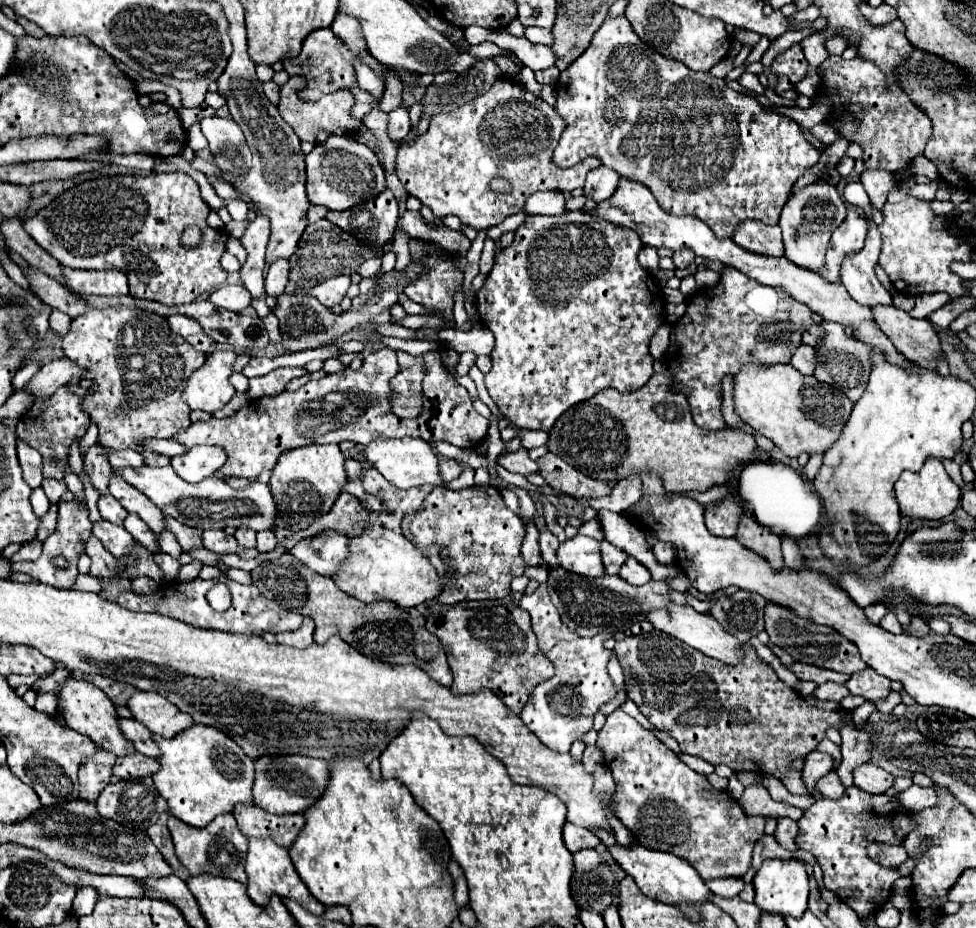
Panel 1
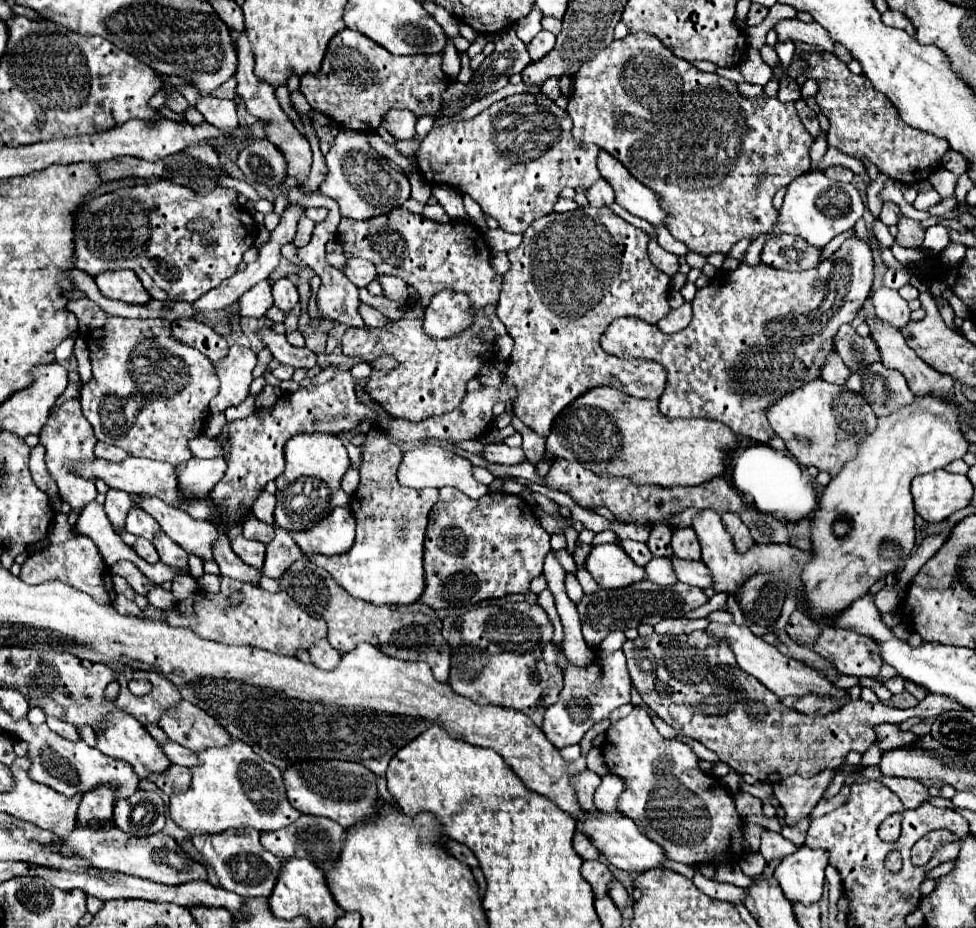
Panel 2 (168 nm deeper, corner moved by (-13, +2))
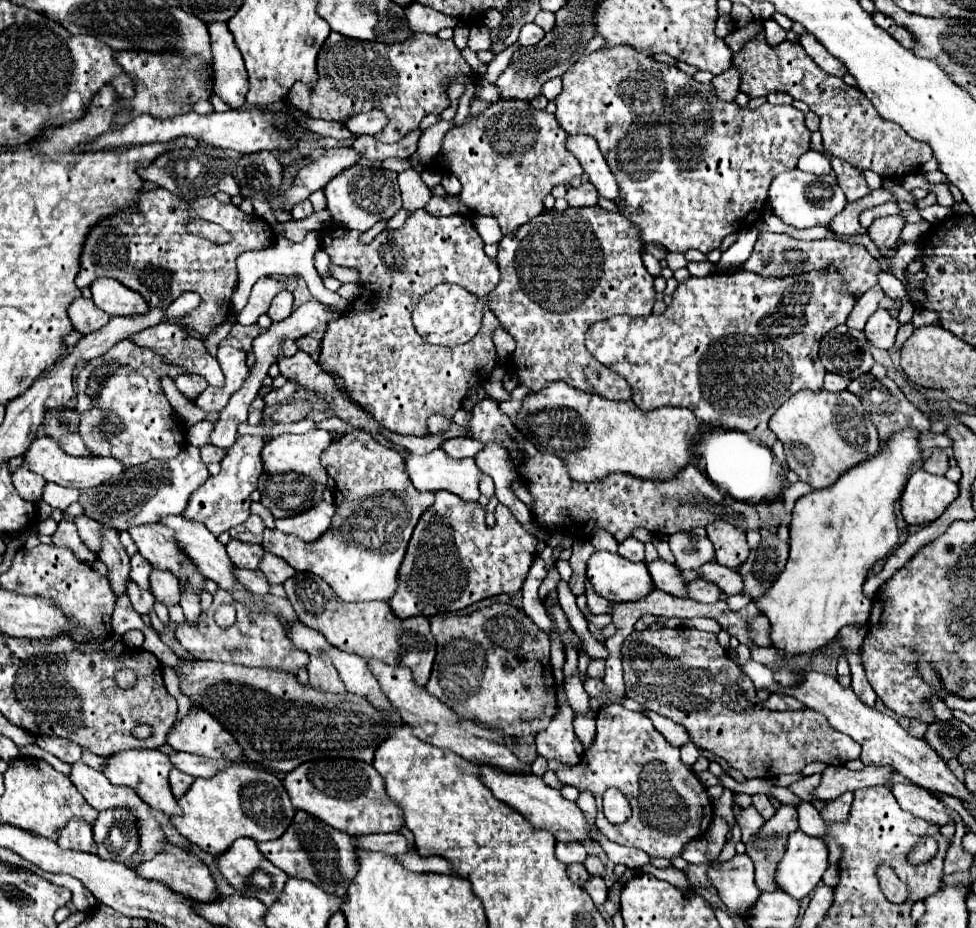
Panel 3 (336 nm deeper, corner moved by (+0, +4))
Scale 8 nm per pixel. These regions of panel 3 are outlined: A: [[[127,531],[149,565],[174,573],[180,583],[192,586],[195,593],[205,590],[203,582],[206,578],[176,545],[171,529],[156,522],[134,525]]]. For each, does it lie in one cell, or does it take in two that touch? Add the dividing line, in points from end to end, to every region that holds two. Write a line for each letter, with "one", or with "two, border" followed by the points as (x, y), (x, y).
A: one

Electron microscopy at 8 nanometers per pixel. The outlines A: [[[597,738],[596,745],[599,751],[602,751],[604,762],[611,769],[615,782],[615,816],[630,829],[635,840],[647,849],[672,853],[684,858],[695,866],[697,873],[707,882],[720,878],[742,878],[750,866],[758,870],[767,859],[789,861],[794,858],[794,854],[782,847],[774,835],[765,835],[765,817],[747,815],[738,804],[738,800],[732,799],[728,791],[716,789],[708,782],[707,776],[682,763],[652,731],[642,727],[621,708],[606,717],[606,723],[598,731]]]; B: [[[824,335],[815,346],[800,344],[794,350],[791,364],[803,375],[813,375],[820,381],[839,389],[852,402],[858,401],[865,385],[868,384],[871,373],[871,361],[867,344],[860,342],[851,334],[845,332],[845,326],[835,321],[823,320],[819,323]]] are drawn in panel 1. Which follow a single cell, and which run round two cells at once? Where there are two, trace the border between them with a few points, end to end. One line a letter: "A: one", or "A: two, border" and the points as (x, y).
A: two, border (764, 833), (754, 843), (751, 865)
B: two, border (813, 346), (815, 356), (813, 373)

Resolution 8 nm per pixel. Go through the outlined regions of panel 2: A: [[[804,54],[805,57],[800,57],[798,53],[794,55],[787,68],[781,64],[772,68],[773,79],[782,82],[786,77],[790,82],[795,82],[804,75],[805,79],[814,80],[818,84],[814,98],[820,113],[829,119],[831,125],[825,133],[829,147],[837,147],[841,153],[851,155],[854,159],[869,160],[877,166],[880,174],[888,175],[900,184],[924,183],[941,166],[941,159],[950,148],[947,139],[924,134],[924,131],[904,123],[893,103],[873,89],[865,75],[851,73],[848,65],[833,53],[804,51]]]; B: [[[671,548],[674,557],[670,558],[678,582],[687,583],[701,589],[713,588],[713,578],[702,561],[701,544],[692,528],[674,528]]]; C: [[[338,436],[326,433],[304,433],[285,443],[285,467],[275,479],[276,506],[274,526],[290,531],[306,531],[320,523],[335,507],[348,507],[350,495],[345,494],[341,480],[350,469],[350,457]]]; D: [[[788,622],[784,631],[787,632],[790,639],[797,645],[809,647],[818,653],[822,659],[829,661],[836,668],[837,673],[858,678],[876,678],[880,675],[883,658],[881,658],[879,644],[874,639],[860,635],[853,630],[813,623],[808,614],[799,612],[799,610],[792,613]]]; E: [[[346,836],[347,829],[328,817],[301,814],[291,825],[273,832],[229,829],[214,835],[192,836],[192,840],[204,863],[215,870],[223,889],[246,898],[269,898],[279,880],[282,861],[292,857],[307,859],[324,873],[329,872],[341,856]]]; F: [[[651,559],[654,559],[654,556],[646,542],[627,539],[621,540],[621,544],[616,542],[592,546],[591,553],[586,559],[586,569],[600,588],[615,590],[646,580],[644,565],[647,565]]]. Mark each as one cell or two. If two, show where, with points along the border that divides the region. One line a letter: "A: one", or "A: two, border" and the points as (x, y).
A: one
B: two, border (674, 557), (688, 559), (701, 561)
C: one
D: one
E: two, border (261, 833), (259, 836), (260, 844), (282, 860)
F: two, border (621, 544), (620, 546), (624, 552), (636, 564), (643, 566)

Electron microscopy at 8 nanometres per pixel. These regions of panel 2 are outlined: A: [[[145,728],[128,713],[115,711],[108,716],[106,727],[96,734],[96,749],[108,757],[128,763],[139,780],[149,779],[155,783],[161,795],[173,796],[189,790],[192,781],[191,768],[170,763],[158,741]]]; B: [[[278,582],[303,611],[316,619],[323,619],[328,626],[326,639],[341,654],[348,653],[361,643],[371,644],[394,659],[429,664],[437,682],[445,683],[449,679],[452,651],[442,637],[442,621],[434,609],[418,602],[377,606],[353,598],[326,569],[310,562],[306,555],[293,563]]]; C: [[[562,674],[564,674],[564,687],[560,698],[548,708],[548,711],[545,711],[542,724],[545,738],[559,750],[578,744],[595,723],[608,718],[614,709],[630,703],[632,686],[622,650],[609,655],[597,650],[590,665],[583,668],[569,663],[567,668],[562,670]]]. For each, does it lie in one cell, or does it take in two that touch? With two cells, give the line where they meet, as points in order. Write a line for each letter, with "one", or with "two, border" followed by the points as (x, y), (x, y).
A: two, border (172, 764), (163, 773), (152, 773), (148, 778)
B: one
C: one

